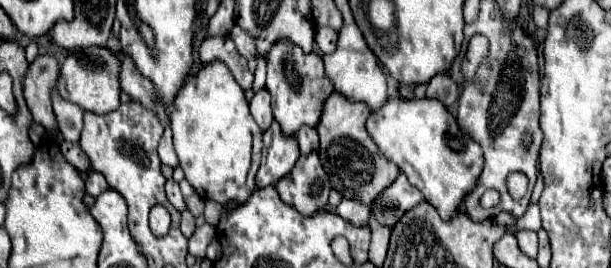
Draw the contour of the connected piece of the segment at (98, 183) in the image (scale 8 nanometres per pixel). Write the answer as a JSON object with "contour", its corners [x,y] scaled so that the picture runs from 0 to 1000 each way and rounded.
{"contour":[[[157,638],[141,646],[141,720],[144,720],[144,728],[160,735],[160,728],[170,720],[173,705],[177,705],[177,683],[173,683],[173,668],[167,660],[167,646],[157,646]]]}

